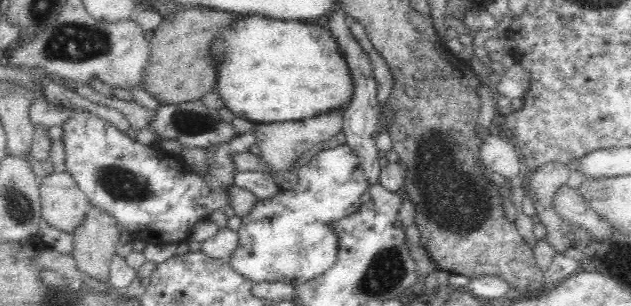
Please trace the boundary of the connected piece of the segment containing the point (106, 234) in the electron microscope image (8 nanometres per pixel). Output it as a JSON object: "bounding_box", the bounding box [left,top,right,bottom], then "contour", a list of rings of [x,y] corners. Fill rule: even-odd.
{"bounding_box":[73,206,119,281],"contour":[[[92,206],[82,225],[73,231],[73,257],[80,271],[98,281],[109,279],[111,259],[119,241],[118,221],[99,207]]]}

